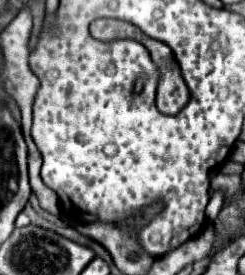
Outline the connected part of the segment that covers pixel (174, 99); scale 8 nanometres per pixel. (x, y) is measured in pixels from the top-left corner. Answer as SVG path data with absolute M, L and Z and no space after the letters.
M147 35L146 42L150 42L145 47L149 51L153 62L158 66L158 72L160 72L158 90L156 90L158 110L162 110L164 114L176 116L188 104L188 98L190 98L188 86L182 80L178 62L174 60L170 47Z

